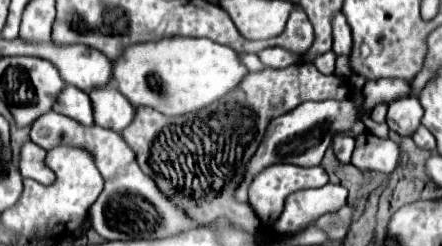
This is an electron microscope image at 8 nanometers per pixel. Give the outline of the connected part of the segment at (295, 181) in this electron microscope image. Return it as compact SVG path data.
M273 164L267 166L263 172L259 172L251 186L249 186L249 204L255 210L255 214L259 216L259 220L263 222L263 226L271 226L281 210L283 210L283 202L285 198L295 192L295 190L303 190L303 188L321 188L327 184L327 174L321 166L313 166L313 168L301 168L295 164Z

